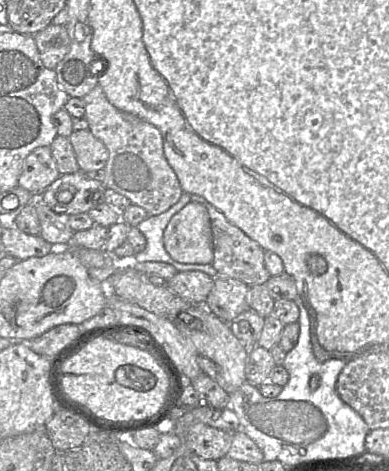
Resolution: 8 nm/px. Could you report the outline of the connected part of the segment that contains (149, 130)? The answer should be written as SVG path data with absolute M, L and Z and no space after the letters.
M98 84L83 98L85 119L92 134L100 140L109 152L102 183L142 207L150 216L159 215L180 199L183 190L179 180L164 155L163 138L152 124L139 117L117 109L108 101Z

